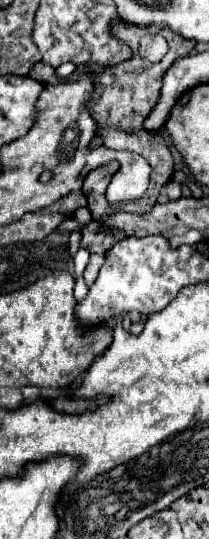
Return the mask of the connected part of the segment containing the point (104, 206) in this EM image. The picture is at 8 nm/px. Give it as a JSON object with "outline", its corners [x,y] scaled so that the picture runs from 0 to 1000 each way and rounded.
{"outline":[[[512,302],[474,314],[426,317],[426,325],[397,336],[397,362],[426,373],[416,384],[435,388],[455,410],[483,410],[502,403],[502,391],[522,388],[522,377],[502,369],[502,351],[531,328],[550,325],[550,317],[560,317],[560,302]]]}

